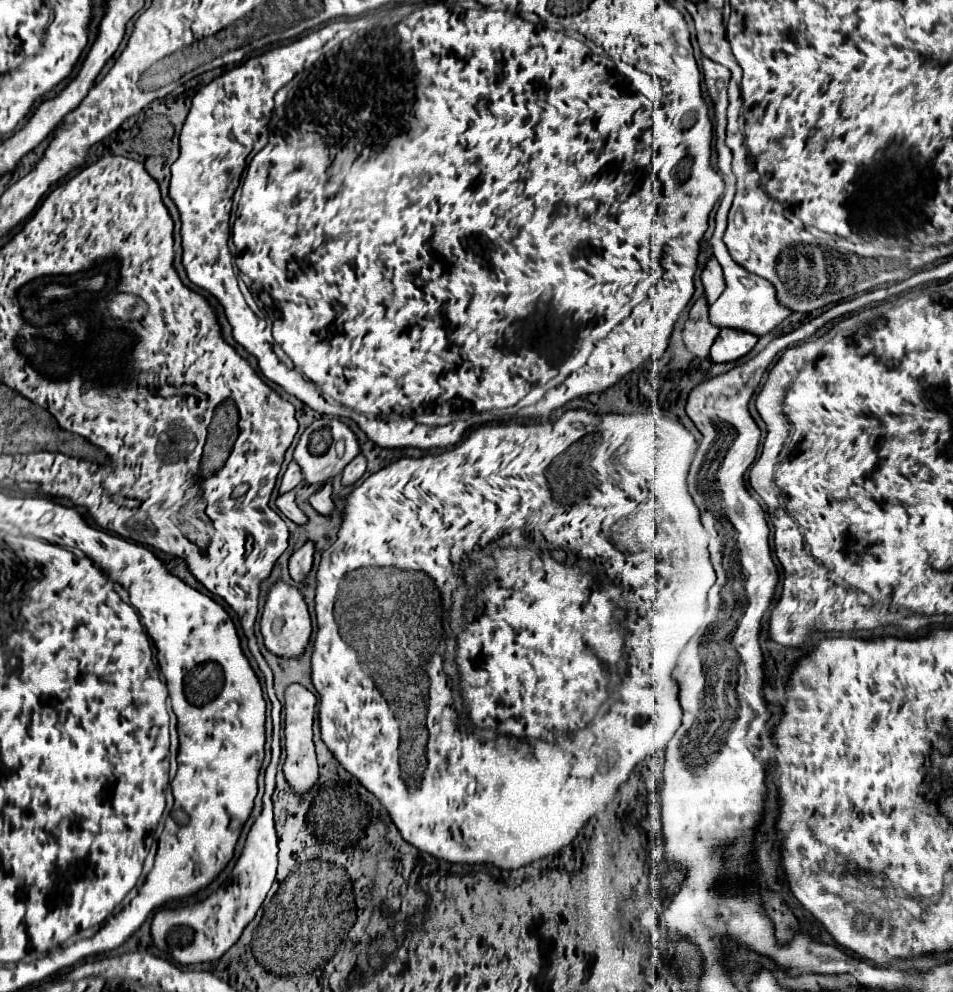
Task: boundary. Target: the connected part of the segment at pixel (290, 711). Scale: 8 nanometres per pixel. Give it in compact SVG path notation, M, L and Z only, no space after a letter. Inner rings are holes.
M291 684L285 690L285 746L287 746L287 760L283 764L283 774L295 794L303 794L305 790L313 788L317 782L317 760L315 760L315 746L313 746L313 718L315 718L317 698L301 684Z

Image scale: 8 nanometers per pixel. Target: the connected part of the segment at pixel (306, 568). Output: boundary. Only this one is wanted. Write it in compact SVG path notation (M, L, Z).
M307 542L301 550L297 550L289 560L289 574L297 584L305 584L311 568L313 568L313 544Z

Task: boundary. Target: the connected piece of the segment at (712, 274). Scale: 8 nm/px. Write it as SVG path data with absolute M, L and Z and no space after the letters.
M711 258L707 262L707 268L703 270L703 286L705 286L705 298L707 298L707 304L713 304L725 290L725 280L723 280L723 270L721 266L717 264L715 258Z

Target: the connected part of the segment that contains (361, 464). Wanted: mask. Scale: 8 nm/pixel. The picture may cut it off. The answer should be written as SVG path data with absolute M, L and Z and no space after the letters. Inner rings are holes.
M359 454L347 468L345 468L345 472L343 472L343 486L355 486L361 478L363 478L363 474L365 474L365 458L363 458L363 454Z

